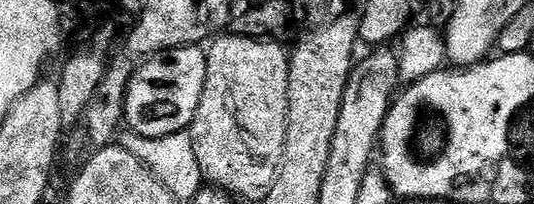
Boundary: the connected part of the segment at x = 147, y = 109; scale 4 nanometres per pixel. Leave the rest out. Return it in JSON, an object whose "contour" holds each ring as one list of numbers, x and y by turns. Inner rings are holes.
{"contour":[[185,47,166,57,152,57,140,62,127,86,123,110,126,126,134,134,144,135,150,139,186,132,194,121,194,114,197,113,198,102,201,101,205,85,204,56,202,50]]}

